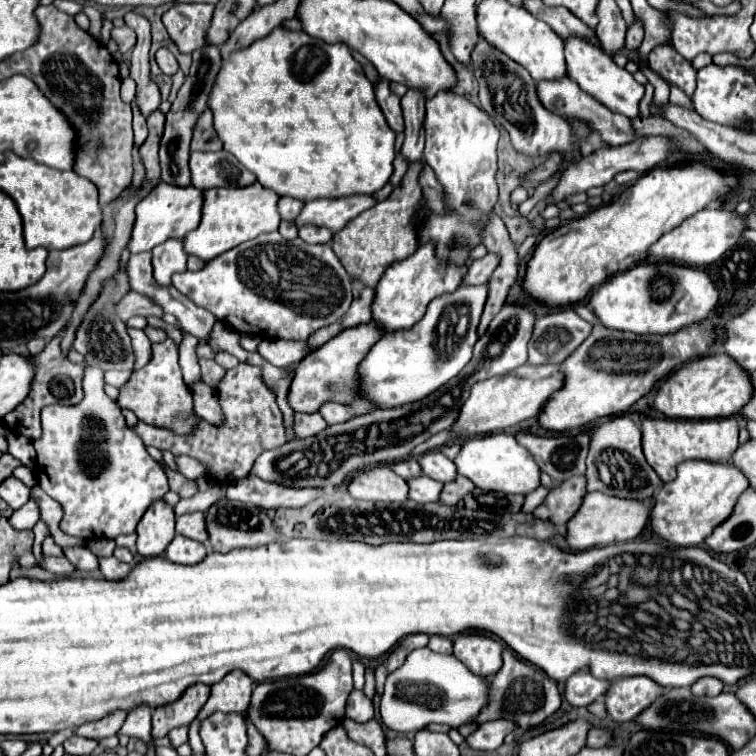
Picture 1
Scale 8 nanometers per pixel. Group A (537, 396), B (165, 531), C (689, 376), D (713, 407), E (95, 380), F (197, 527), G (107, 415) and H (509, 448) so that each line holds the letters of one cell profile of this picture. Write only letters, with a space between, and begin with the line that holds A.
A
B
C D
E G
F
H

